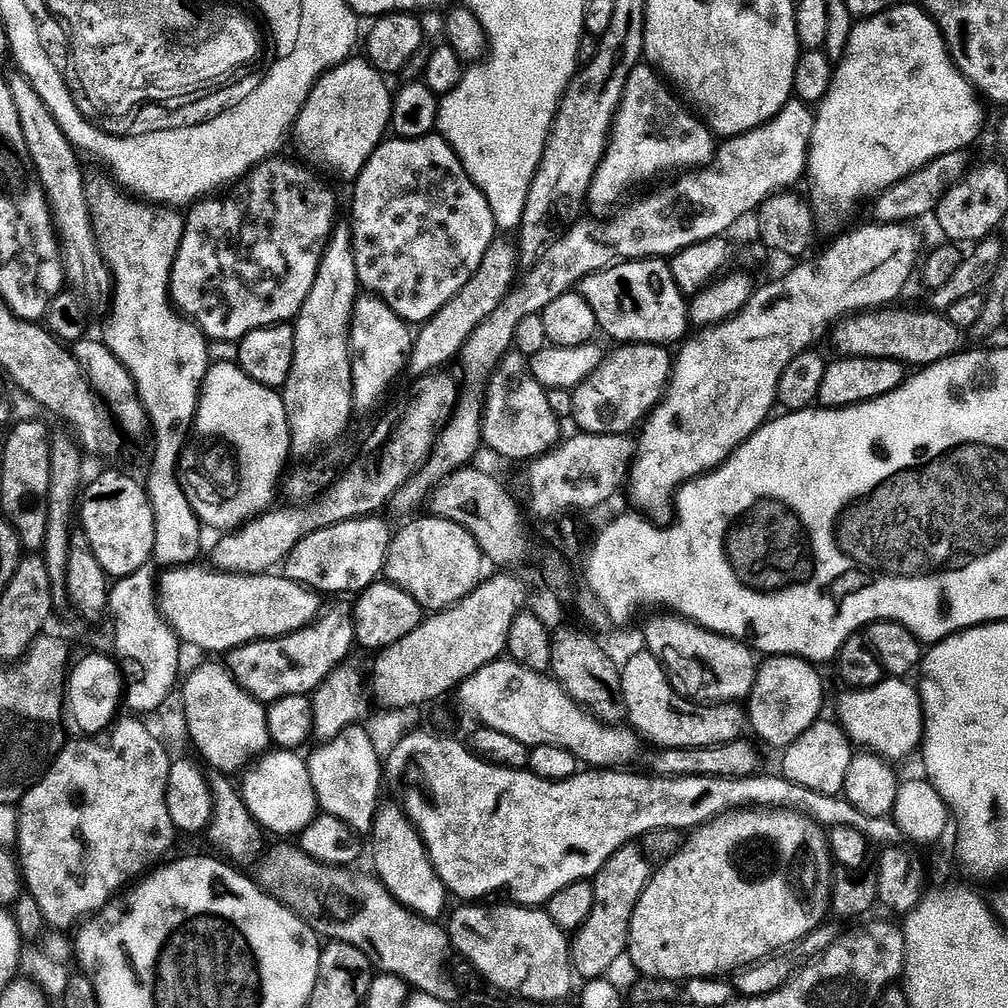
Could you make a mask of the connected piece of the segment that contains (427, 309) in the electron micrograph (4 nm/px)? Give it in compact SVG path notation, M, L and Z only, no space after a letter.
M439 134L420 140L385 139L355 177L354 184L350 231L361 289L369 297L383 300L409 325L427 324L470 282L482 266L487 248L497 238L490 202L486 202L456 152Z

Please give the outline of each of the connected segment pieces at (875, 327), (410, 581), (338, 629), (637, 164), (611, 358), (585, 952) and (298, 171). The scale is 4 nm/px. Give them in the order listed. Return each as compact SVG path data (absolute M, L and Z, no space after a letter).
M885 306L845 316L831 329L832 344L841 357L896 360L905 366L937 364L961 351L962 330L939 311L907 312L901 306Z
M431 514L425 516L425 520L409 519L402 527L405 528L393 535L383 575L387 583L406 590L421 608L443 610L459 604L480 587L486 576L486 557L475 538L461 524Z
M347 611L332 612L329 616L321 615L315 624L309 624L301 632L292 632L289 636L280 636L276 640L255 640L253 644L243 644L232 649L227 653L226 667L244 692L250 693L255 700L267 706L287 696L308 696L315 692L323 680L337 671L355 644L356 631L352 625L351 615Z
M641 62L630 74L630 78L626 82L624 100L620 104L620 111L616 115L616 122L610 133L608 151L605 152L600 169L596 172L596 179L592 182L592 192L595 195L600 195L604 200L616 200L631 184L640 184L643 180L648 180L651 176L656 176L659 172L666 171L667 168L695 170L707 164L716 155L718 144L714 139L712 129L708 127L707 123L699 115L689 111L673 95L670 88L670 93L668 93L667 87L669 88L669 85L647 63Z
M624 342L616 346L613 352L609 351L598 370L594 370L594 374L590 374L590 378L586 378L577 388L571 389L571 419L576 420L577 426L580 427L577 429L581 433L589 432L595 436L624 436L631 428L639 429L653 408L659 404L660 397L668 386L668 379L672 377L673 359L673 353L659 344Z
M635 843L627 844L625 848L619 848L611 858L602 866L602 870L594 878L592 889L594 890L594 910L590 910L590 918L571 937L570 947L572 950L572 967L577 977L581 976L581 981L587 982L596 980L608 974L612 967L628 951L628 935L632 929L632 919L634 918L634 906L638 906L638 898L646 890L650 882L653 865L649 857Z
M284 154L274 155L261 164L257 164L243 180L239 181L229 191L233 191L229 196L224 196L221 200L204 198L187 209L184 221L184 237L172 267L172 302L193 324L200 327L209 341L235 340L239 342L244 339L246 334L250 334L254 330L272 328L276 324L286 324L295 321L296 317L300 315L302 306L318 278L318 270L324 258L324 252L327 251L328 242L332 239L333 231L338 224L336 221L336 196L332 193L331 186L326 181L319 180L312 173L315 171L311 167L305 166L303 163L300 164L287 160Z

